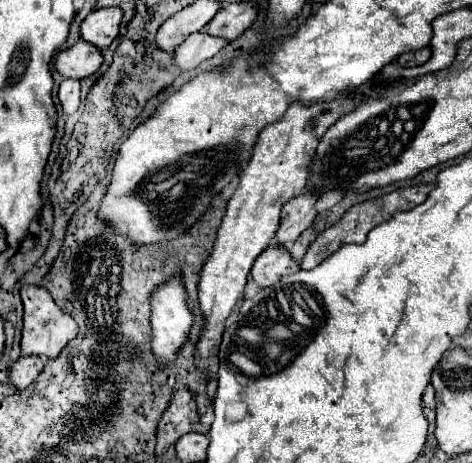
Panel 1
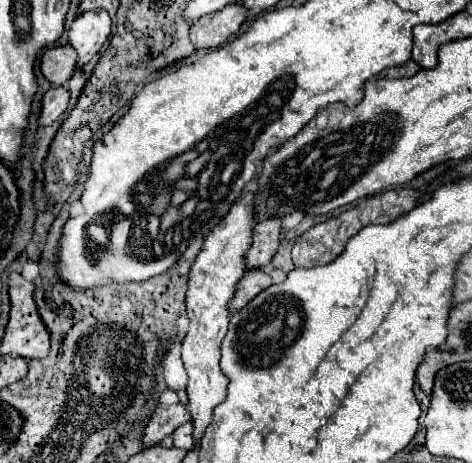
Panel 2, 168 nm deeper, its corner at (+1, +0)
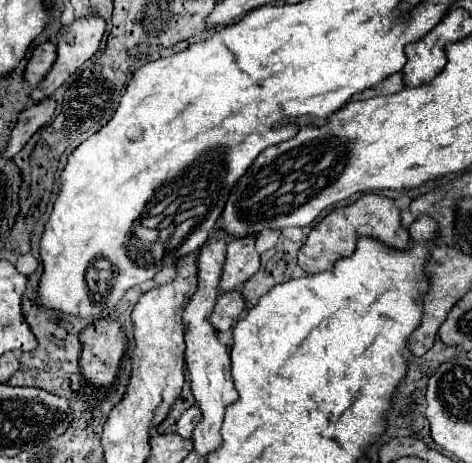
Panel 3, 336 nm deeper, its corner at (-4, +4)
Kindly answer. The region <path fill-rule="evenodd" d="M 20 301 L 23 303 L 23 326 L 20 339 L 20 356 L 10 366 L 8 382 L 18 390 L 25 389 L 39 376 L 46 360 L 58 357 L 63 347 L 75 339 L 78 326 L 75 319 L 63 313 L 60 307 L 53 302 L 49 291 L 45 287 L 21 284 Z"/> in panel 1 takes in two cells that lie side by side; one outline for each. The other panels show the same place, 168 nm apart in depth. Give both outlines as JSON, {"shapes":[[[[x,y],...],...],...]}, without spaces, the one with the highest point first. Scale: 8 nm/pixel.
{"shapes":[[[[21,284],[20,301],[23,303],[23,326],[20,339],[20,356],[36,355],[42,360],[53,360],[58,357],[63,347],[75,339],[78,326],[75,319],[63,313],[53,302],[49,291],[45,287]]],[[[36,355],[19,356],[10,366],[8,382],[18,390],[25,389],[39,376],[44,360]]]]}

